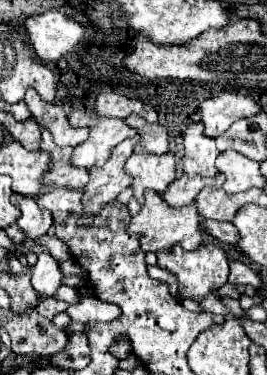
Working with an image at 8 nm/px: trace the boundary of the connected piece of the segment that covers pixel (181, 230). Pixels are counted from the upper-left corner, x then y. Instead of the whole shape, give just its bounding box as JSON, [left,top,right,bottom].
[126,190,202,252]

